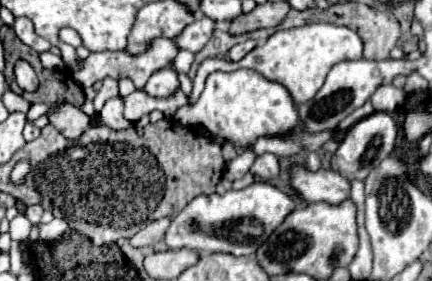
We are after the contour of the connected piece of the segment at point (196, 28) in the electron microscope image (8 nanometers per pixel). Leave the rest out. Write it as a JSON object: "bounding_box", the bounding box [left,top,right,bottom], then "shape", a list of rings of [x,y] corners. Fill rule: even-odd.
{"bounding_box":[174,17,214,53],"shape":[[[200,17],[192,25],[184,27],[184,31],[180,33],[180,37],[174,39],[174,43],[178,49],[188,49],[192,53],[198,53],[208,43],[212,29],[214,29],[214,21],[208,17]]]}

